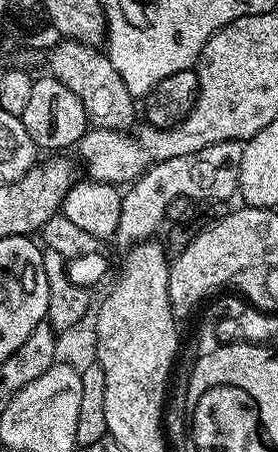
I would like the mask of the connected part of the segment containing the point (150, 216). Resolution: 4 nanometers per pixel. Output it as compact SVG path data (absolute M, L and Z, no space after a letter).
M225 141L204 147L204 151L192 151L192 155L176 155L176 159L159 161L150 166L122 193L120 227L116 227L114 232L116 241L126 245L125 247L133 247L153 238L157 234L154 232L163 228L162 220L174 197L191 197L194 201L202 201L201 203L229 202L229 197L238 193L242 147L241 141Z

